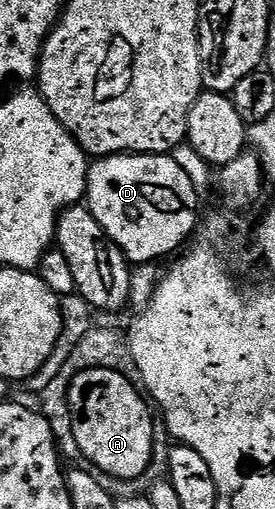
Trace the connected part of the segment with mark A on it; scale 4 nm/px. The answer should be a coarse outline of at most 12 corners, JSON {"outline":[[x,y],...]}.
{"outline":[[106,369],[69,386],[74,437],[109,478],[152,464],[141,389]]}

